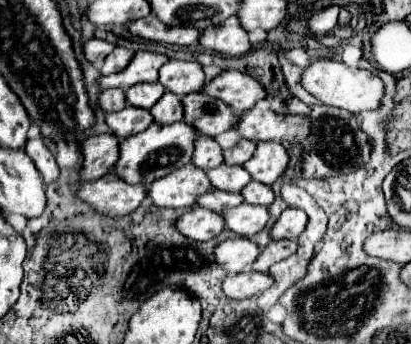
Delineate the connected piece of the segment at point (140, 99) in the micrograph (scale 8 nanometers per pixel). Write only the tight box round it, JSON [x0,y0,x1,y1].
[127,83,165,109]

